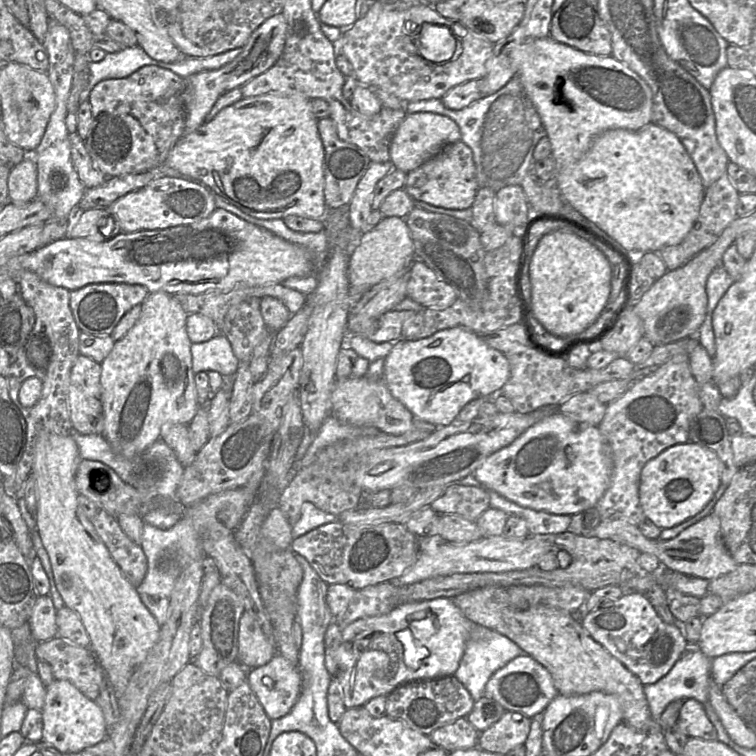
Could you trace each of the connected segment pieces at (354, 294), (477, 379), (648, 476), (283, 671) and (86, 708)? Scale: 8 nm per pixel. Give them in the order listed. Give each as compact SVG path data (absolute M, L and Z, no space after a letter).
M390 216L365 231L348 261L349 296L353 301L361 298L375 284L400 271L409 270L415 260L414 245L404 218Z
M462 327L437 331L418 340L400 338L384 360L383 381L390 393L412 413L413 417L445 427L456 421L459 412L471 401L494 397L510 377L508 358L490 347L478 334Z
M679 443L665 449L643 467L639 485L640 505L647 519L659 528L667 529L699 513L720 485L717 454L695 443Z
M279 653L267 664L250 669L247 681L271 720L290 712L302 687L298 665L290 663Z
M54 680L46 686L42 741L63 753L73 753L97 744L107 737L108 727L99 705L67 680Z

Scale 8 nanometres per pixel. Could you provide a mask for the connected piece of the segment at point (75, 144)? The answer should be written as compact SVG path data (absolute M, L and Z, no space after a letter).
M77 132L69 134L71 147L71 159L80 181L87 189L102 185L107 177L93 163L89 155L85 141Z

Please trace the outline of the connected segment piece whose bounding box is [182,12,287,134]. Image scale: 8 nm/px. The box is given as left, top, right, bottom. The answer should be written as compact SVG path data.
M282 12L269 17L250 35L242 52L232 61L220 68L194 73L184 79L182 100L185 108L184 134L191 133L204 122L217 98L234 87L242 86L247 81L269 69L280 57L286 39L287 23Z

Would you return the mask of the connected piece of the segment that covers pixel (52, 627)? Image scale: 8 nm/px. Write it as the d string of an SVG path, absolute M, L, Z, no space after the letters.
M50 595L37 597L29 619L31 633L37 643L57 636L57 611Z

